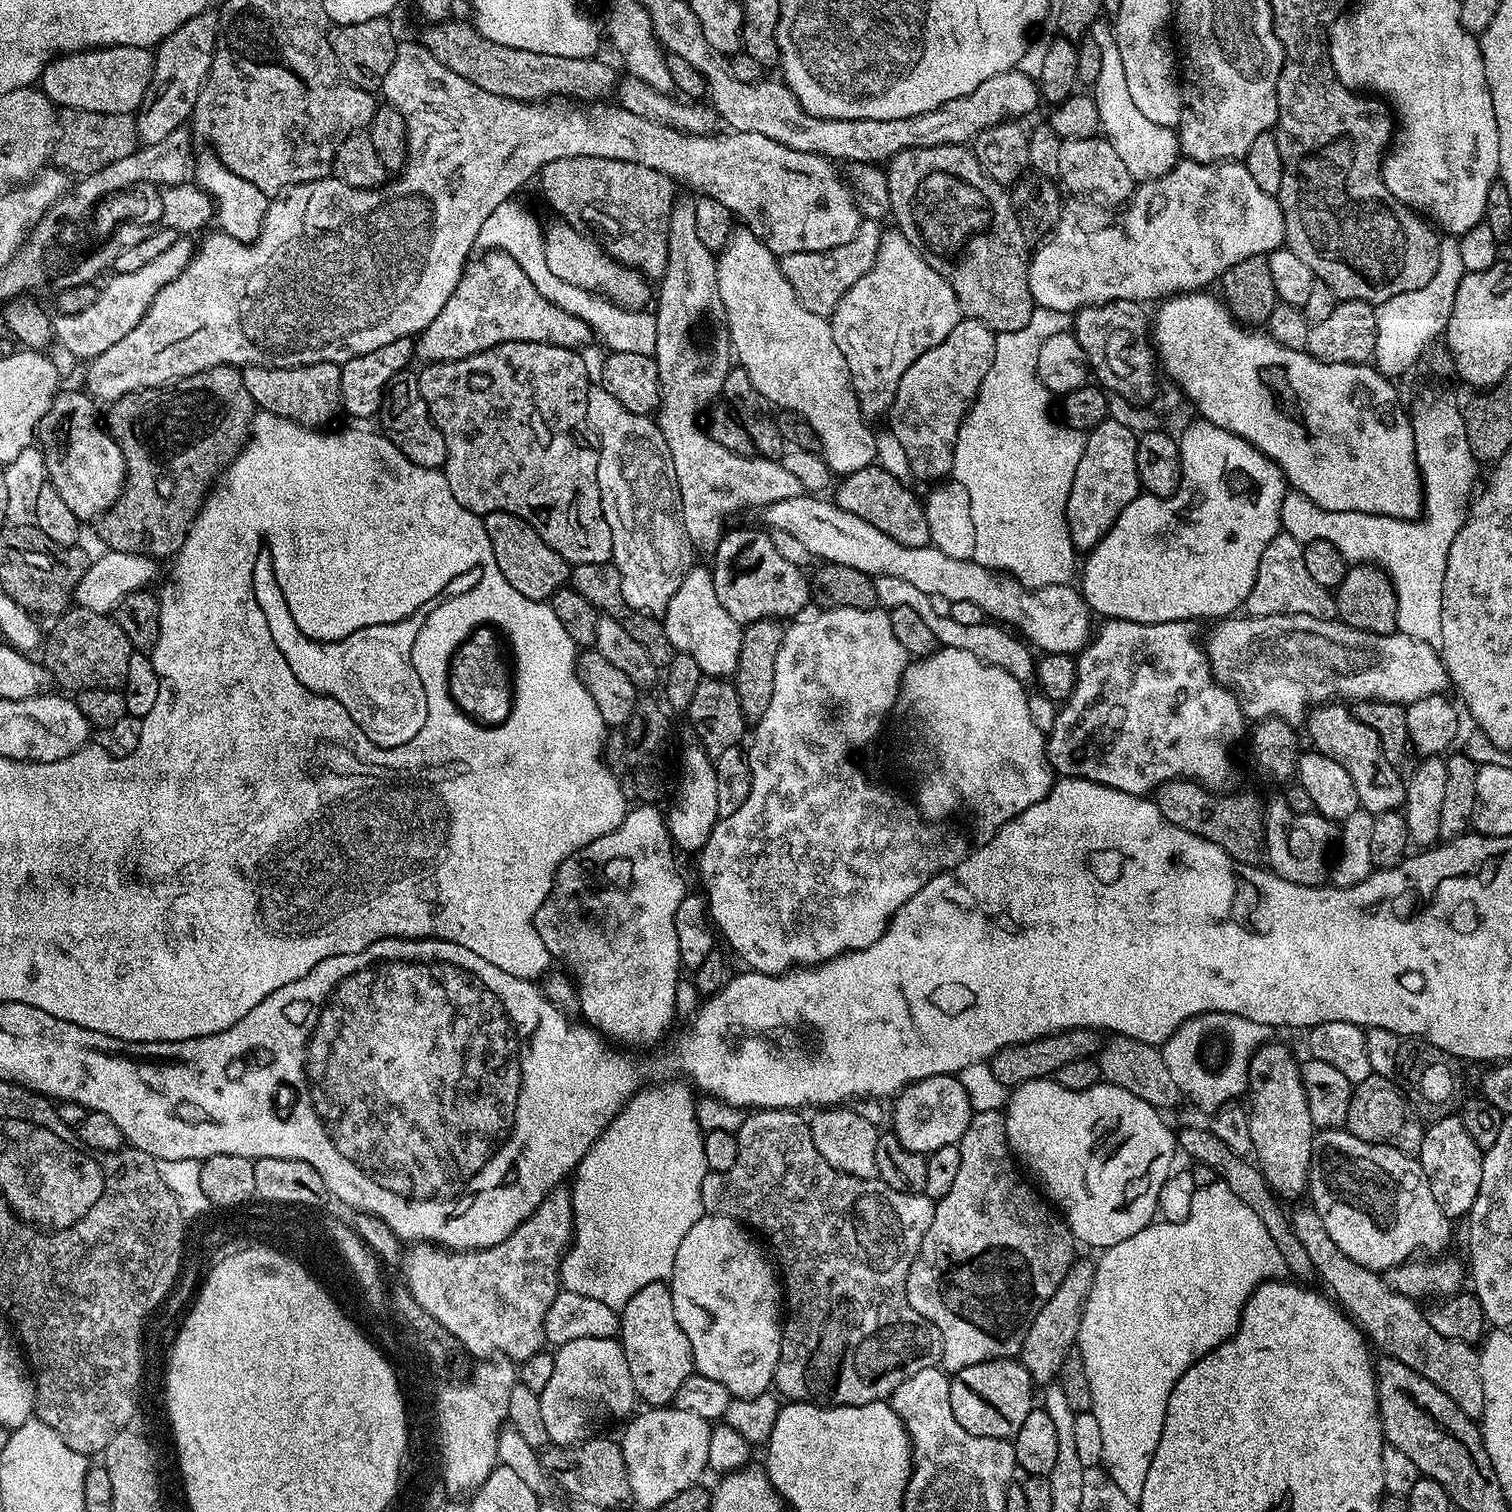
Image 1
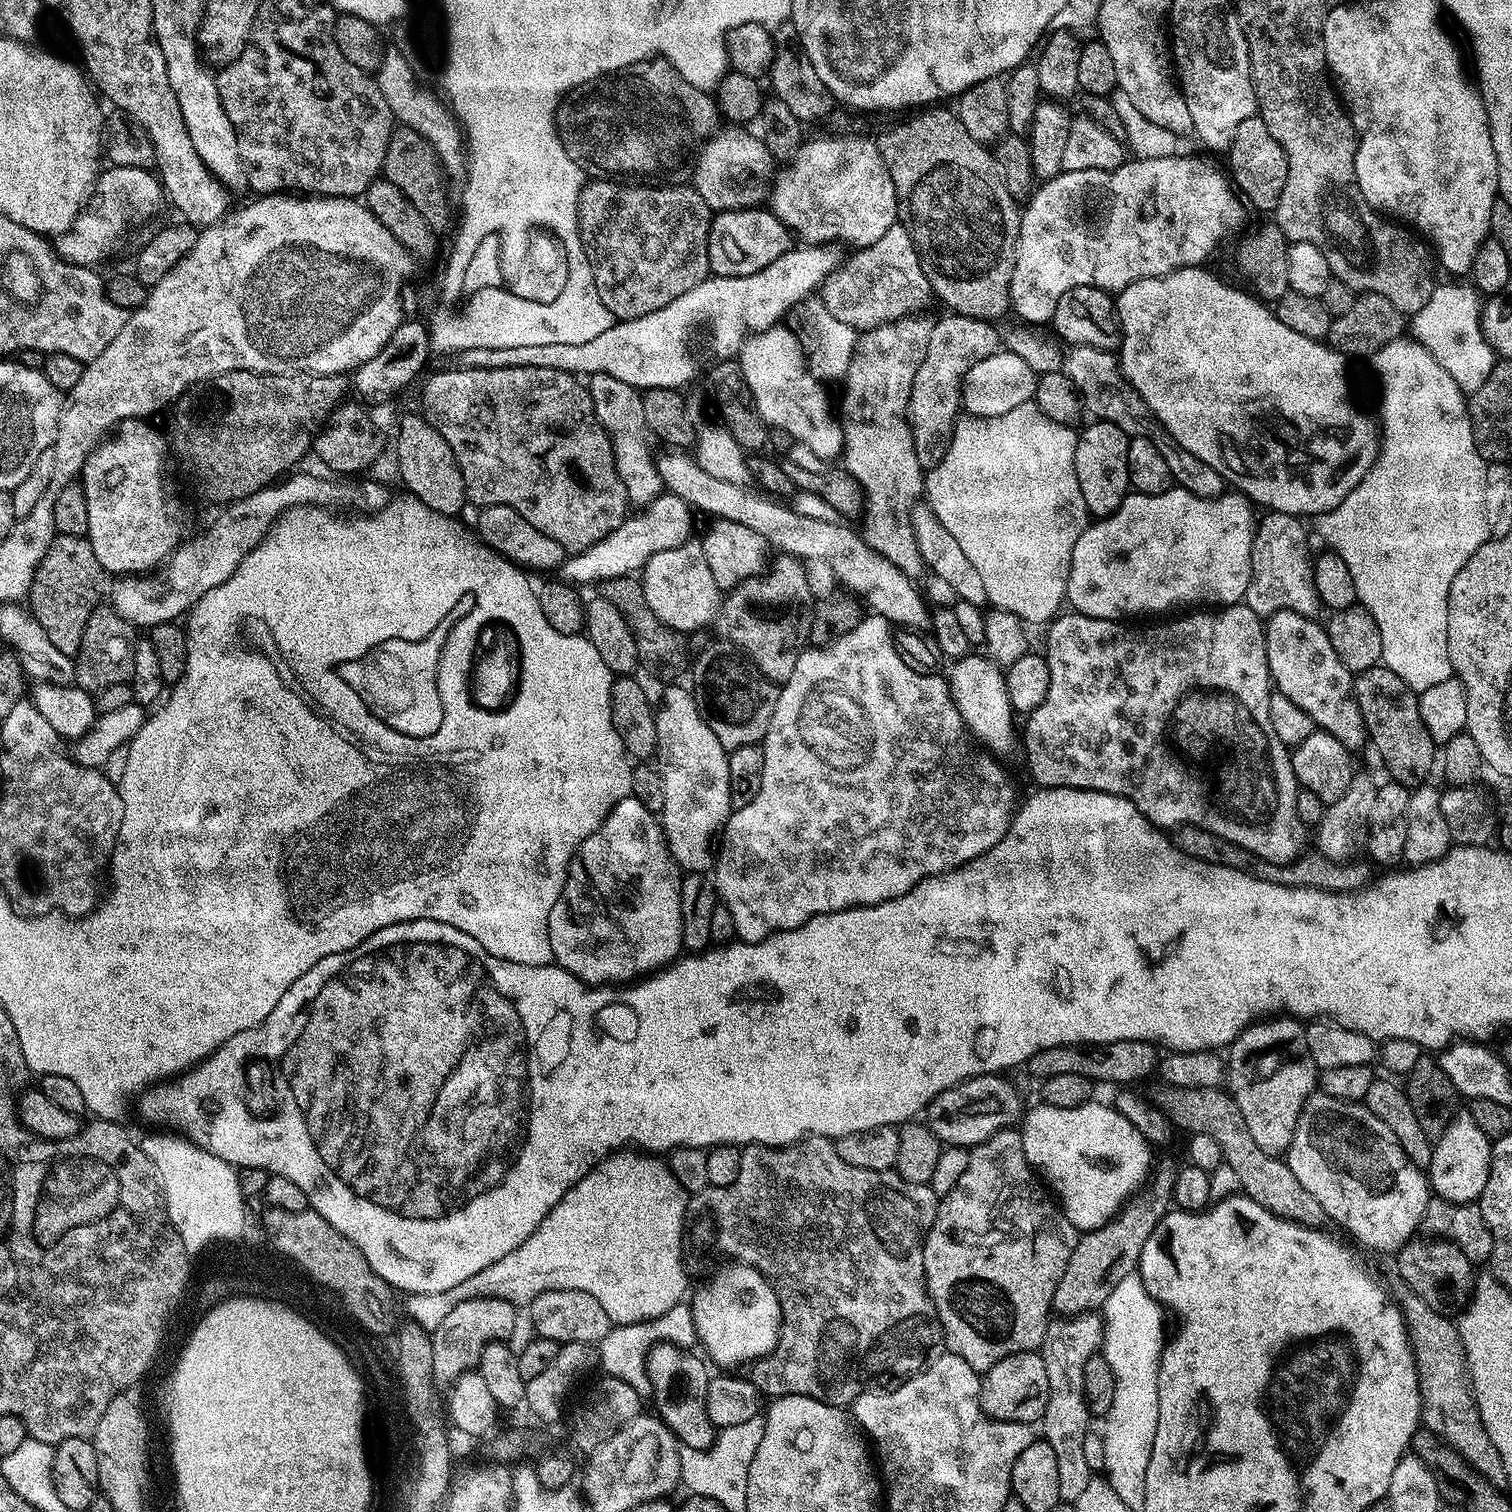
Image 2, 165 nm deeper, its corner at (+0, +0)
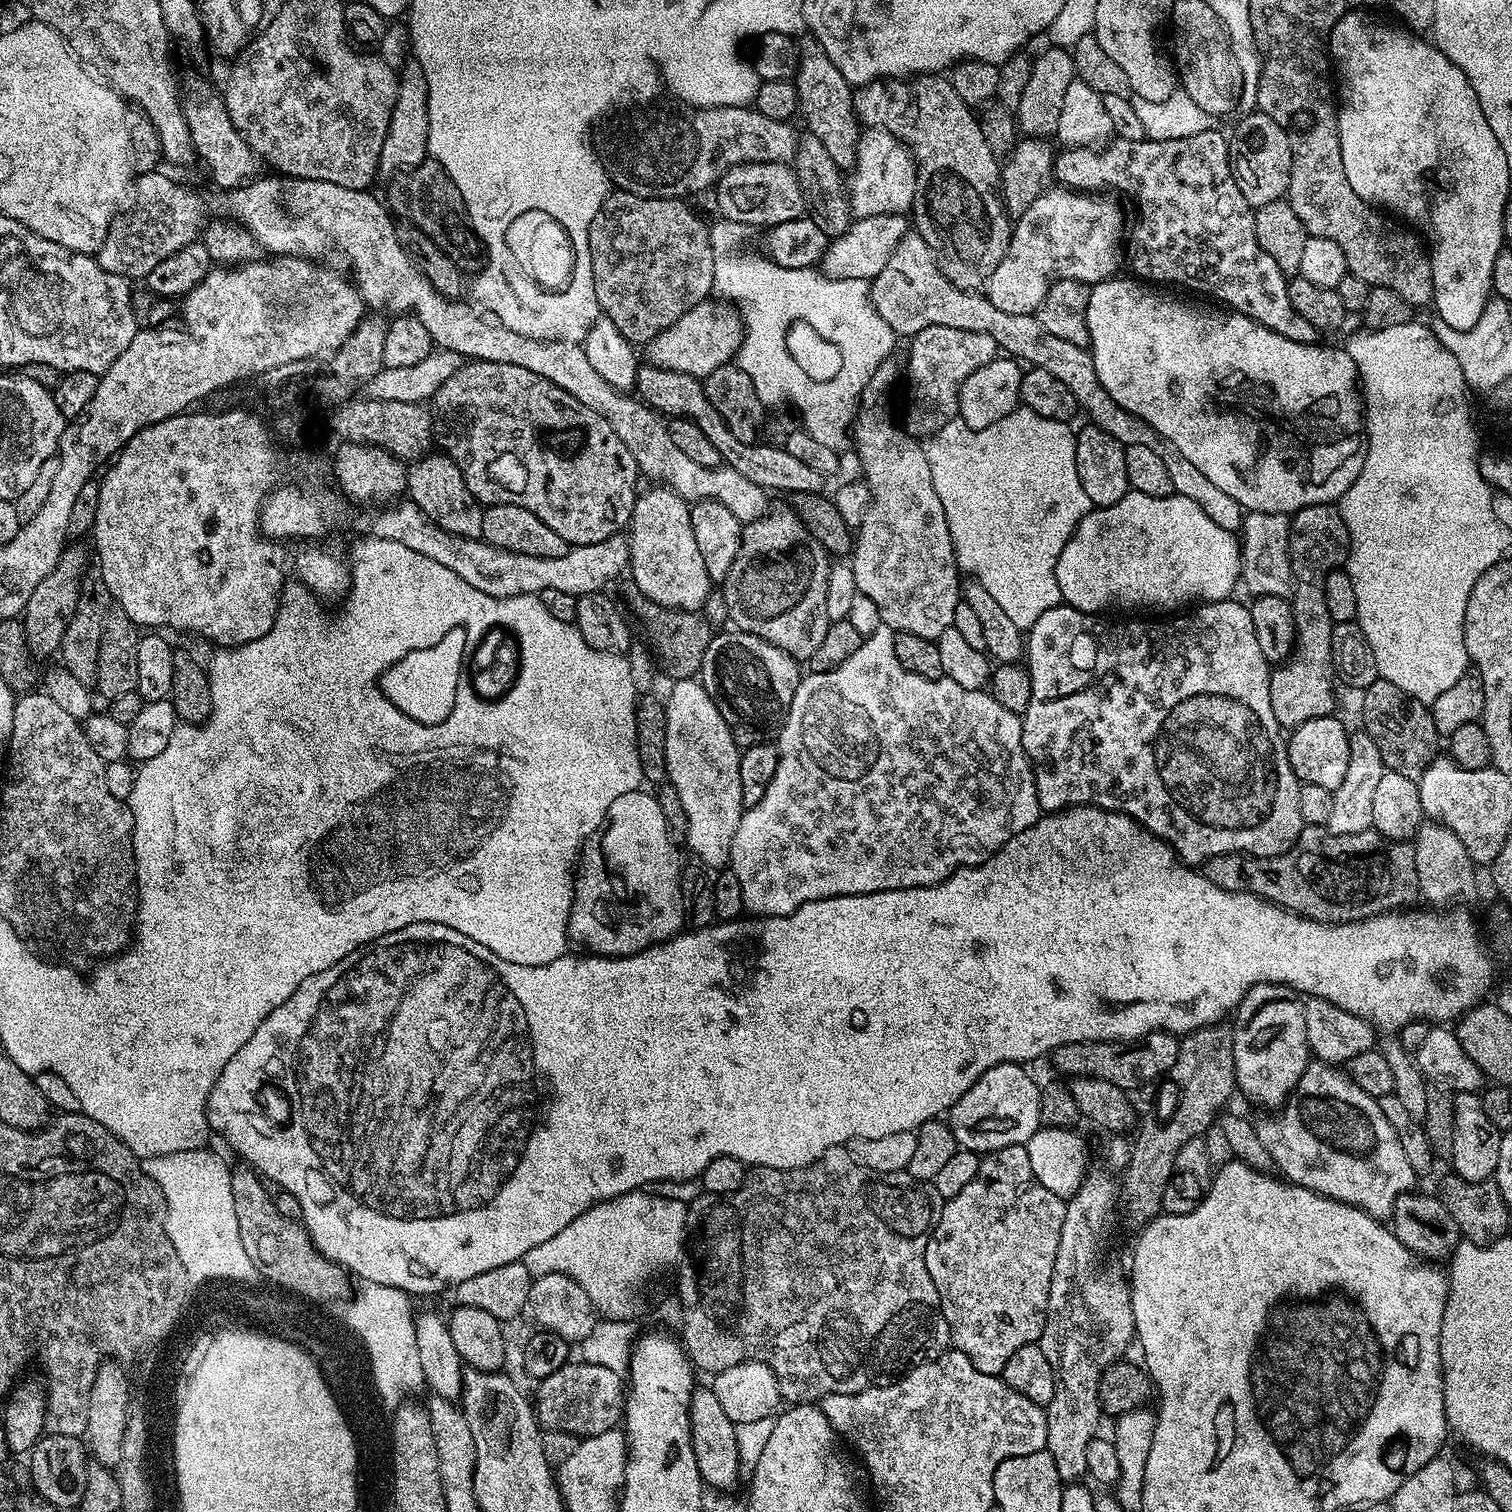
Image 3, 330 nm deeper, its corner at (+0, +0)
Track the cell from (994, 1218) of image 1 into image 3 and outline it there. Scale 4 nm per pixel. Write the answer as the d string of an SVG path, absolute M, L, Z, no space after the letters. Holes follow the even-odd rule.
M1023 1144L1006 1146L1002 1150L981 1155L978 1174L974 1174L974 1179L966 1185L954 1198L945 1200L944 1209L938 1218L938 1222L933 1226L931 1234L928 1235L928 1245L926 1246L926 1270L930 1270L930 1278L934 1278L934 1286L938 1290L938 1298L942 1306L942 1314L948 1323L948 1338L951 1347L955 1351L966 1354L970 1362L982 1374L1000 1376L1004 1370L1004 1363L1021 1346L1035 1344L1044 1333L1044 1323L1048 1317L1048 1295L1050 1294L1050 1278L1054 1274L1054 1258L1058 1254L1058 1242L1062 1238L1062 1222L1066 1218L1068 1205L1065 1197L1058 1194L1050 1194L1038 1178L1034 1178L1034 1170L1030 1170L1030 1154Z

